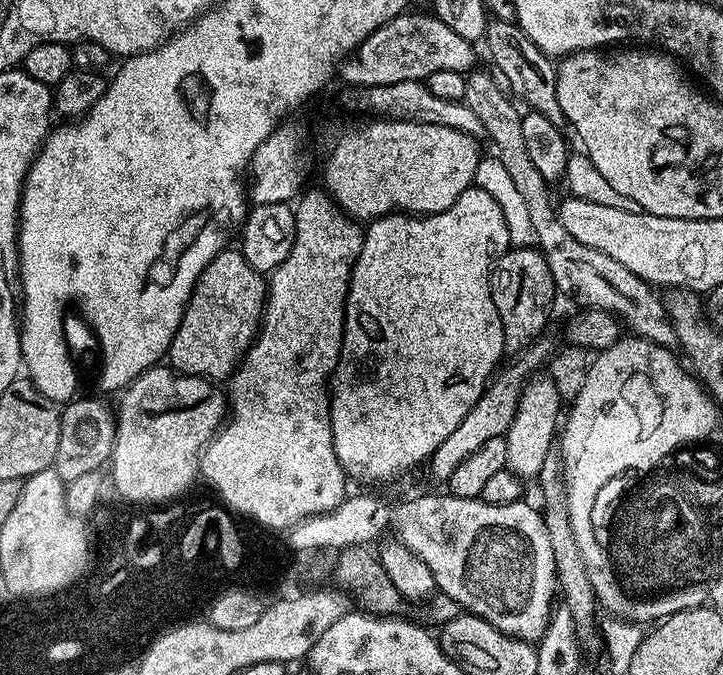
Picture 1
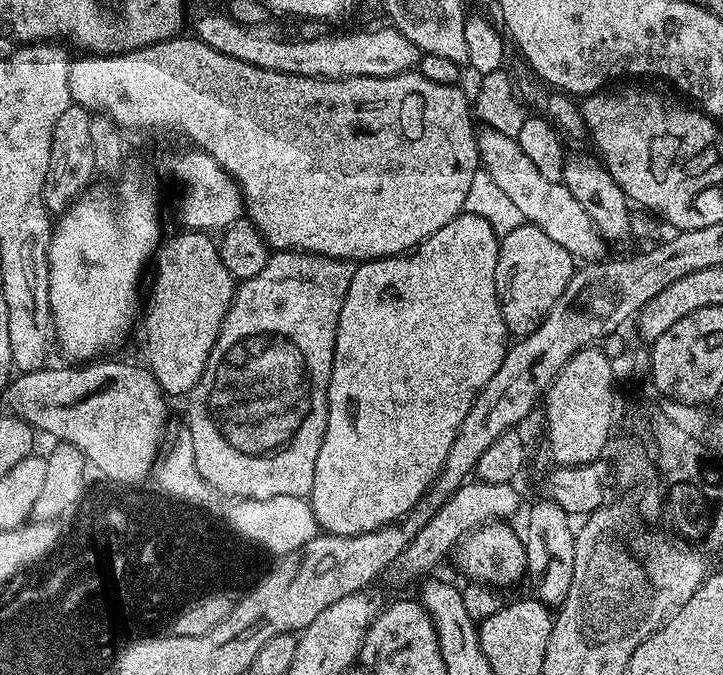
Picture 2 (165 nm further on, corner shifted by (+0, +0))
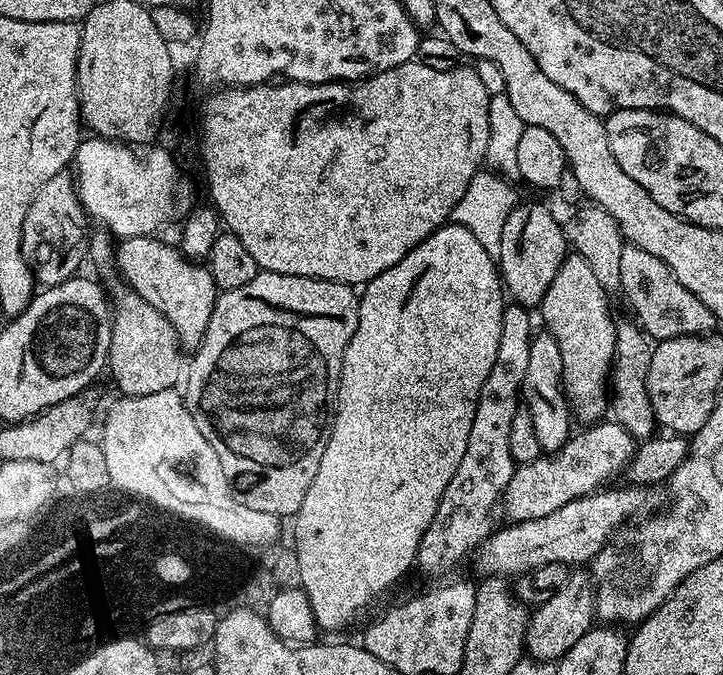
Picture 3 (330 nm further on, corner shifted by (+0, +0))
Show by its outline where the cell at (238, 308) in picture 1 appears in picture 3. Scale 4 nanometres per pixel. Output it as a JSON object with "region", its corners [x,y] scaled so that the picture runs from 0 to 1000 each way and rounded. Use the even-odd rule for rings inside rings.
{"region":[[[209,348],[167,354],[160,361],[160,396],[172,419],[202,441],[202,447],[241,483],[250,511],[268,519],[279,507],[285,483],[290,483],[290,465],[296,465],[299,419],[281,390],[256,379],[242,360],[216,354],[221,353]]]}

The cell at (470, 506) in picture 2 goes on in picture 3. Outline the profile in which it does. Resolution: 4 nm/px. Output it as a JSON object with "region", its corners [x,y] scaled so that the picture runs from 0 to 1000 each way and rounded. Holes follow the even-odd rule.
{"region":[[[820,627],[817,631],[808,634],[809,640],[799,641],[801,639],[798,639],[795,643],[787,644],[786,653],[770,670],[750,673],[739,684],[714,687],[710,692],[708,707],[703,719],[697,721],[694,736],[694,754],[697,753],[704,772],[755,767],[755,761],[766,761],[766,756],[783,750],[783,744],[794,744],[799,738],[813,735],[819,729],[834,724],[842,714],[851,713],[846,710],[856,699],[859,704],[867,695],[869,683],[876,676],[877,668],[876,646],[855,627],[835,627]]]}

